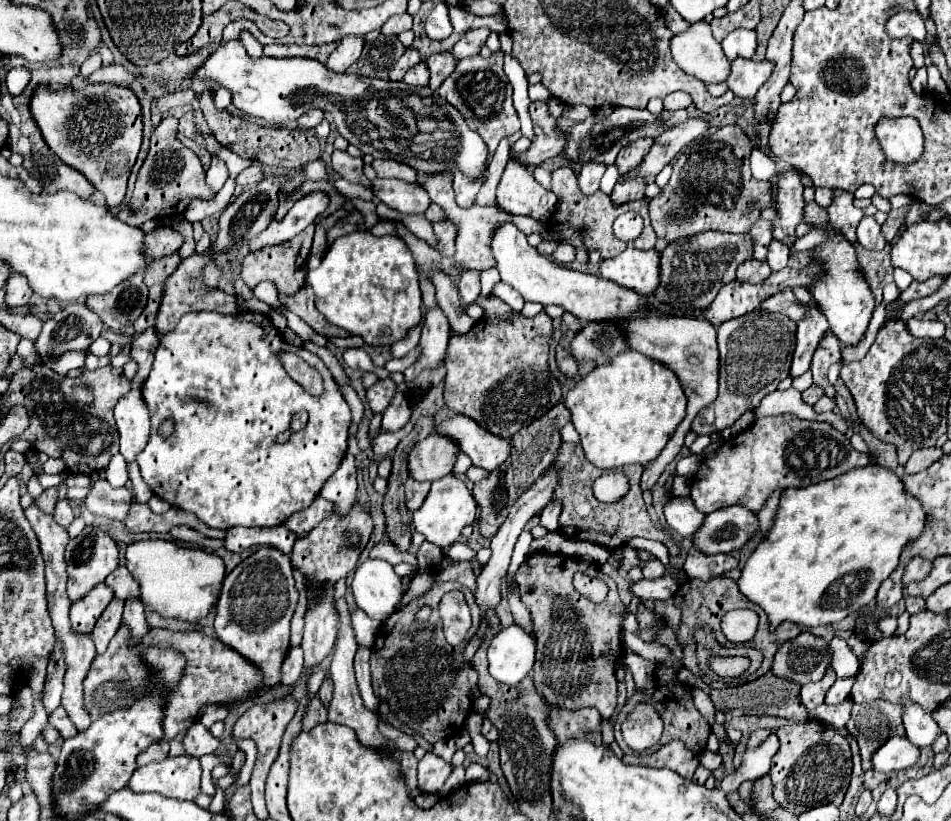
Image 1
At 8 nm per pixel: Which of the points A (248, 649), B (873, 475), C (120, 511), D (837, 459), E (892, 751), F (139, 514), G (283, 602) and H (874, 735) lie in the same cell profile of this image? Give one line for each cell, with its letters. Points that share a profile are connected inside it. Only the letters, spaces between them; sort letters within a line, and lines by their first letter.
A G
B
C
D
E
F
H

